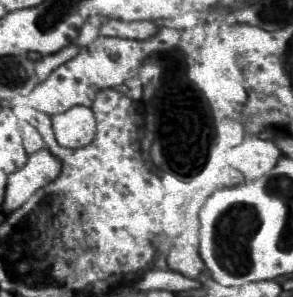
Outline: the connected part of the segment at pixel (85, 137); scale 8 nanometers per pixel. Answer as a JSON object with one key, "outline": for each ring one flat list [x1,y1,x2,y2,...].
{"outline":[[72,106,70,110,52,116,56,140,64,148,82,148,96,134,96,120,88,106]]}

